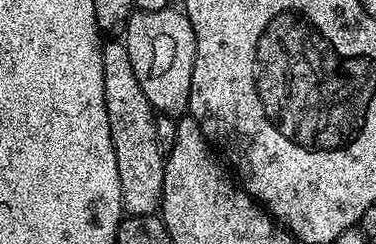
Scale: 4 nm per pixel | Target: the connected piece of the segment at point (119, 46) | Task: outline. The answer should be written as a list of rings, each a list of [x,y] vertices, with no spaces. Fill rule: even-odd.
[[[118,38],[102,44],[104,66],[104,102],[108,110],[108,126],[112,146],[116,150],[116,170],[120,178],[120,202],[126,216],[152,216],[159,211],[164,190],[166,158],[156,138],[158,116],[144,98],[144,89],[132,70],[125,43]]]

